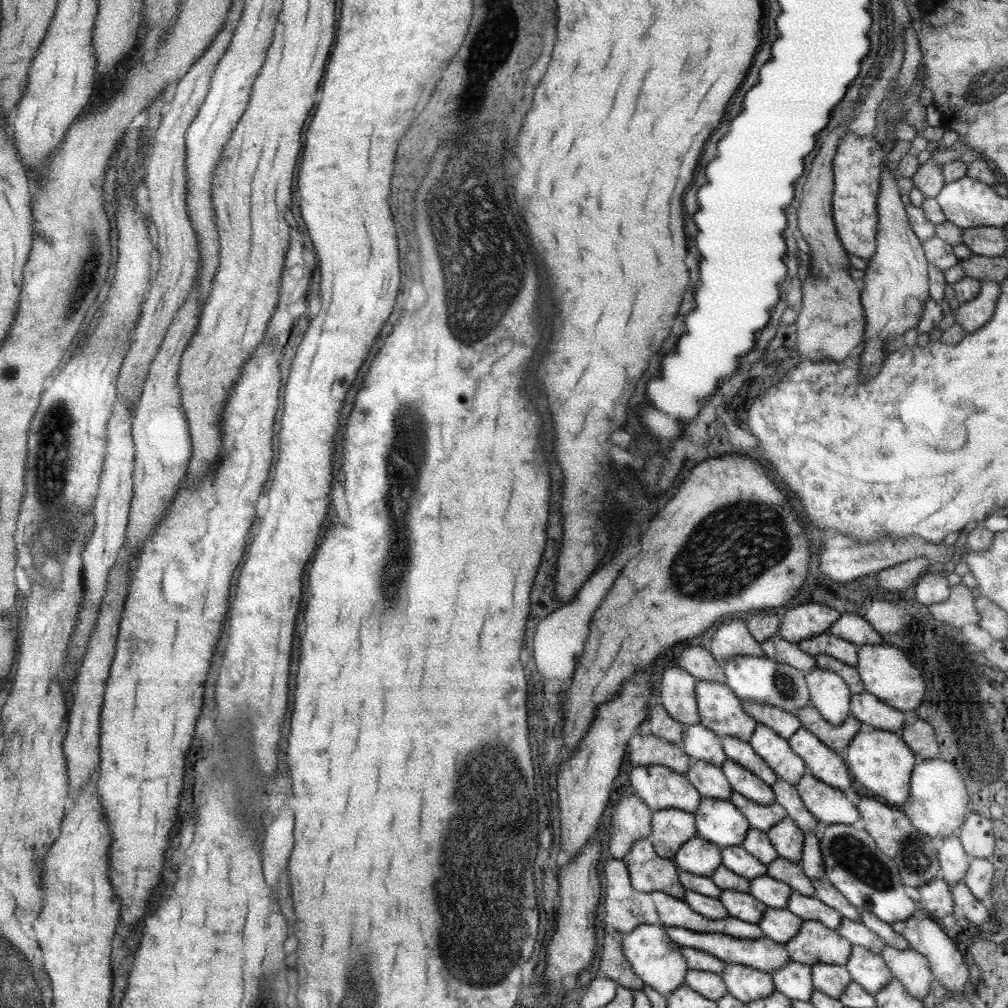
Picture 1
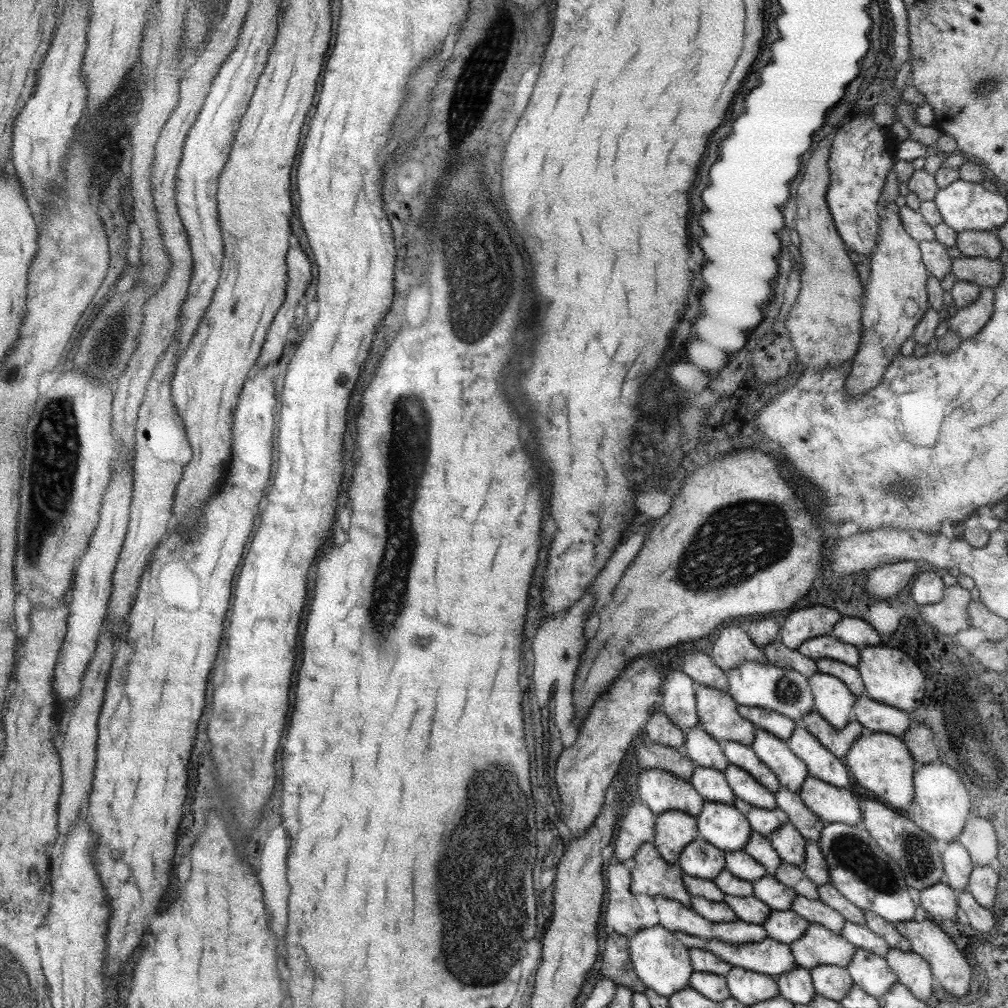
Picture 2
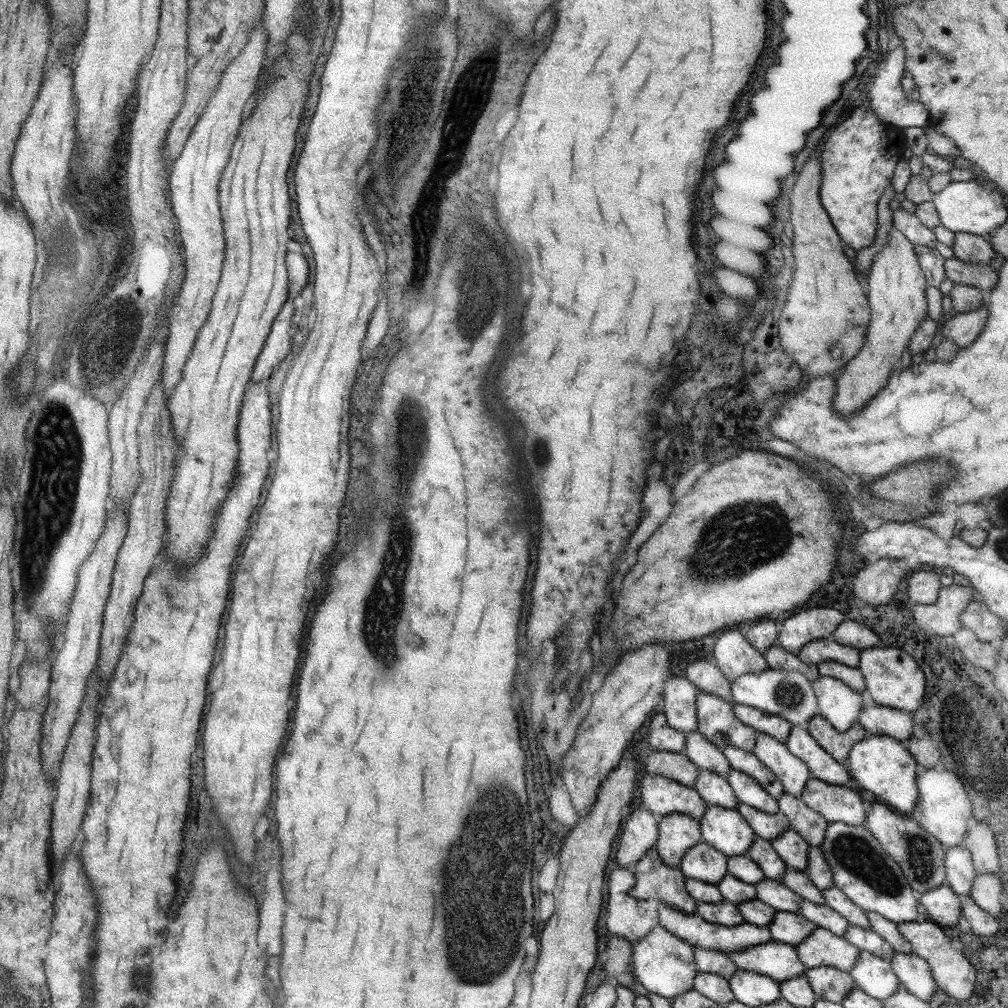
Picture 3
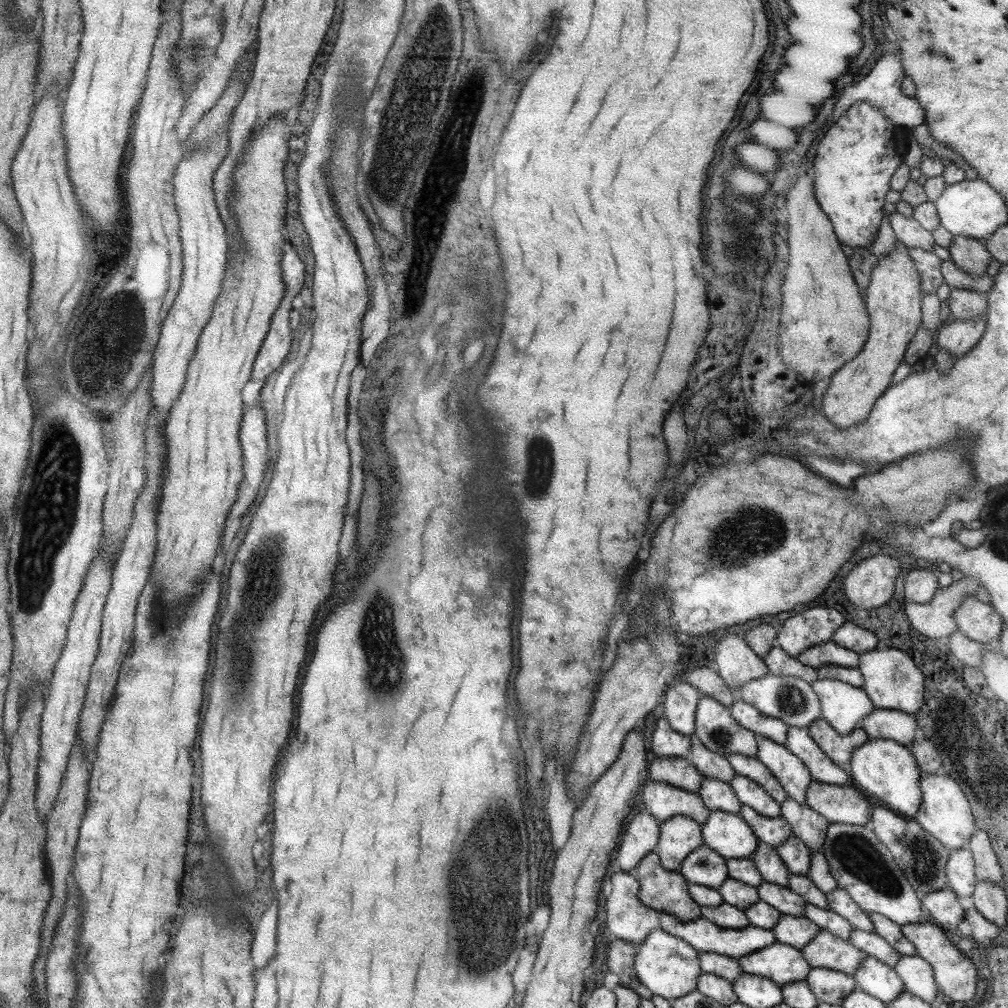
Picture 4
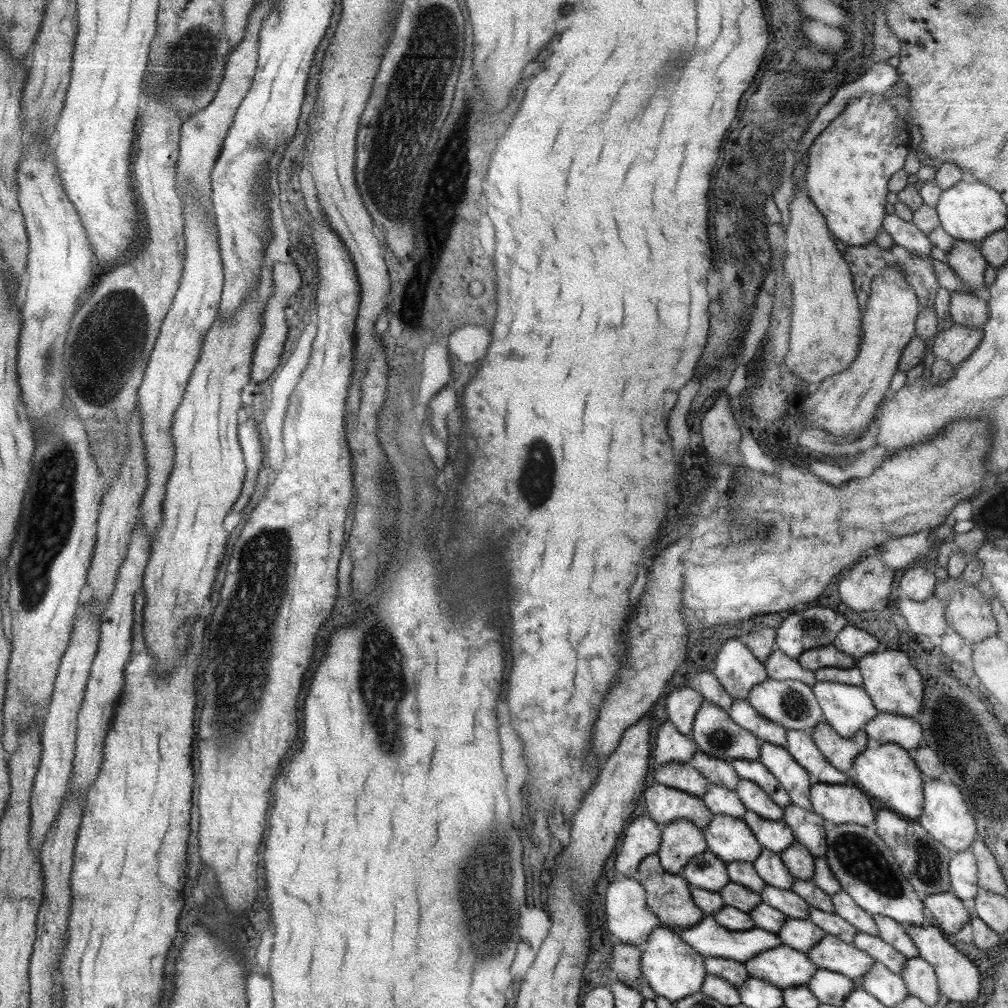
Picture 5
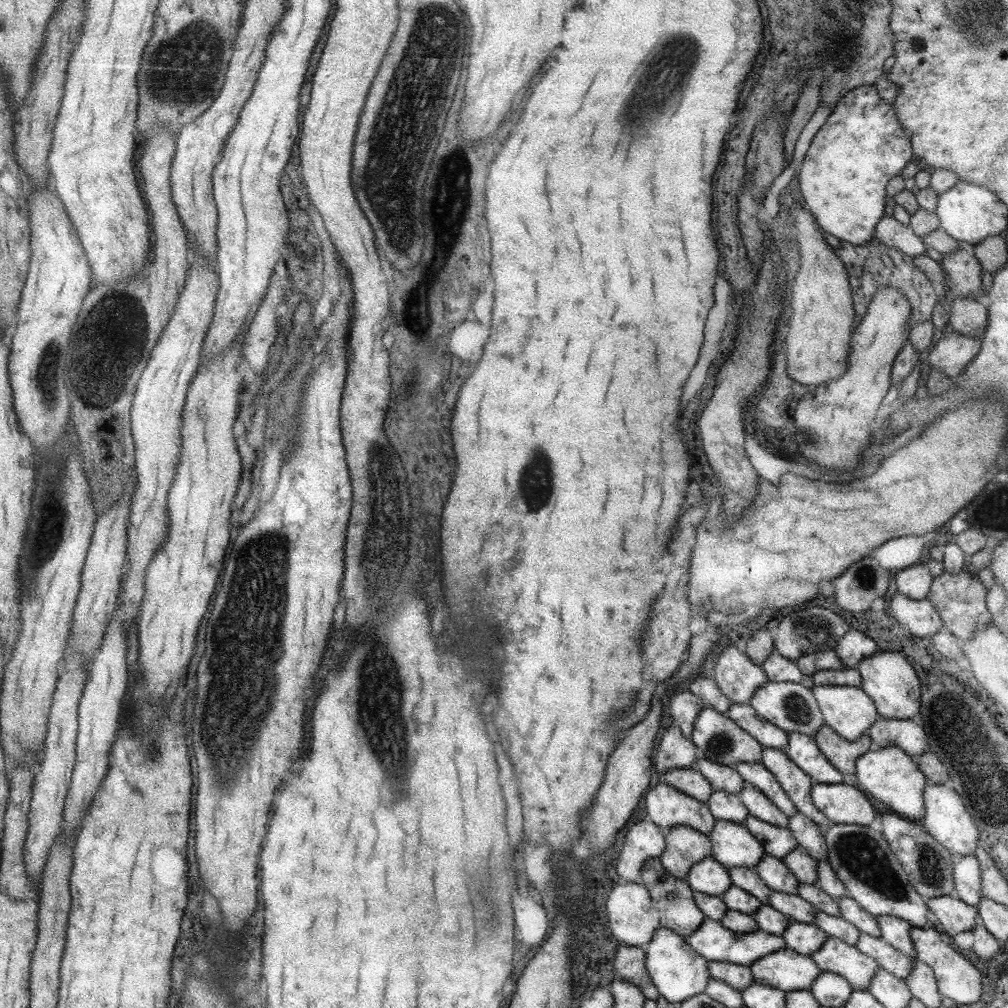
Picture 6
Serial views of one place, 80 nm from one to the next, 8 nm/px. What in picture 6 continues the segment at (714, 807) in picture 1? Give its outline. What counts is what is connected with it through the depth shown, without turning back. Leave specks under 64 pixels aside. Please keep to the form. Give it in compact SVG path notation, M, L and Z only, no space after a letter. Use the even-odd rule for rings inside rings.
M716 820L707 834L712 858L725 868L754 867L764 855L761 843L739 822Z

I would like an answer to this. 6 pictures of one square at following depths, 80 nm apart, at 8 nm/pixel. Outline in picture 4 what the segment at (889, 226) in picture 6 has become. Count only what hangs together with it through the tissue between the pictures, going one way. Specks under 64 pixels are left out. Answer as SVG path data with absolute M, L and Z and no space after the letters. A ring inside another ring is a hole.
M890 214L889 224L893 229L896 241L906 248L919 248L925 252L932 251L934 246L933 236L925 230L913 217L904 218L901 214Z

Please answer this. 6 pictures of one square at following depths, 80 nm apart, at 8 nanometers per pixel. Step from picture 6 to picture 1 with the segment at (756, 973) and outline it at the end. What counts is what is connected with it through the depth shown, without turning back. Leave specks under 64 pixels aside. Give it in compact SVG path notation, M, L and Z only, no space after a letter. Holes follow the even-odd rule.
M662 926L665 929L666 935L680 946L689 948L696 948L698 951L703 951L715 958L722 960L729 964L742 964L749 968L754 968L761 972L775 972L781 968L789 959L784 944L773 942L773 940L761 938L731 938L726 934L719 934L718 932L709 932L701 934L700 932L693 932L686 928Z

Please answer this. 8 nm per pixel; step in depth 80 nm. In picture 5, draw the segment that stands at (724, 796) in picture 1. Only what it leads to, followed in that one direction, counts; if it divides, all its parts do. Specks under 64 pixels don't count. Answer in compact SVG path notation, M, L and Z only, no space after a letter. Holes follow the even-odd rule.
M708 783L708 789L701 799L711 814L724 814L741 819L746 811L734 790Z

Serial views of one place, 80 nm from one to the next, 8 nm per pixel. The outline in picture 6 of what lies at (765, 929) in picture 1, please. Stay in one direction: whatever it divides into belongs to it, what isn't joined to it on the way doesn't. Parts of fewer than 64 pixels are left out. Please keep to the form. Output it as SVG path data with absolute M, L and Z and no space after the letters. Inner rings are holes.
M790 921L782 934L785 946L802 956L809 956L825 942L828 934L813 923Z

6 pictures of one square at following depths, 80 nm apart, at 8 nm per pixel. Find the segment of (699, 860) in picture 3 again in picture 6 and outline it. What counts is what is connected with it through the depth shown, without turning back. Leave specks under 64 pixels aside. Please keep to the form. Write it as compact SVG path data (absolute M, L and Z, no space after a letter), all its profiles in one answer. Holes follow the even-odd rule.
M711 856L693 864L684 881L691 890L709 896L721 896L732 885L728 869Z

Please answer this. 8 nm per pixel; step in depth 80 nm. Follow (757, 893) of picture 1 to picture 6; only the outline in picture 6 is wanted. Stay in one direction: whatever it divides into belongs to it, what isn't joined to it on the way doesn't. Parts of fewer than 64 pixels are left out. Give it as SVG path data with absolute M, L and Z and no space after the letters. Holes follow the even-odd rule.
M772 890L769 893L768 905L781 912L791 921L805 924L814 922L816 910L806 900L795 894L785 894Z

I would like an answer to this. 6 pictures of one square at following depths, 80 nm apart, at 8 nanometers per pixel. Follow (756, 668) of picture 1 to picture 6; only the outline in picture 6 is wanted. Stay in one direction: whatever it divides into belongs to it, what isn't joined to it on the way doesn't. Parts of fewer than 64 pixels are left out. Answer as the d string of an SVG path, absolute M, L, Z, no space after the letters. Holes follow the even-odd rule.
M765 682L755 690L748 704L753 707L756 715L763 721L777 726L787 734L797 732L807 736L814 736L824 724L811 689L801 686L799 683Z

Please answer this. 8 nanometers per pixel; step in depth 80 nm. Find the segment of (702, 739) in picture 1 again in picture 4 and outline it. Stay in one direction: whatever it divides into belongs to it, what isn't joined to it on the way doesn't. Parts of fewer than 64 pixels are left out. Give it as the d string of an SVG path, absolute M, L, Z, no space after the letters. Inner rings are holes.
M695 734L689 736L691 741L689 762L702 774L729 784L734 772L726 756L705 748Z

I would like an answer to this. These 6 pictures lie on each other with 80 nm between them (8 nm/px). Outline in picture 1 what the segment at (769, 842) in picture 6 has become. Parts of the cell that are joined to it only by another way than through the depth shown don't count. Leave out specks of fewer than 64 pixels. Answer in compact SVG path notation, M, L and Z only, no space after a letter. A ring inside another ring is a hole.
M736 792L730 794L728 802L731 802L743 814L751 828L763 832L766 832L774 824L786 817L785 809L775 802L767 806L759 805L750 802Z

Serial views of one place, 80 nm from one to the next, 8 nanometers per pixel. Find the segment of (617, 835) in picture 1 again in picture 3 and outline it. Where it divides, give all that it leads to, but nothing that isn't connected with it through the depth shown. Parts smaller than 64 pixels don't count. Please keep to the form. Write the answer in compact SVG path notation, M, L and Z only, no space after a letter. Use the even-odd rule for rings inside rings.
M643 807L629 809L613 847L611 864L625 867L640 860L656 843L658 821L658 816Z

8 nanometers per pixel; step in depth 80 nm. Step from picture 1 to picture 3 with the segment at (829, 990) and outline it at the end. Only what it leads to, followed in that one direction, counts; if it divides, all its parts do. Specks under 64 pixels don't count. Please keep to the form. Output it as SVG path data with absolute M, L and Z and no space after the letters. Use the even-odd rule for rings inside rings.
M818 966L804 971L816 998L840 1003L845 995L855 987L853 979L848 972L838 968Z

